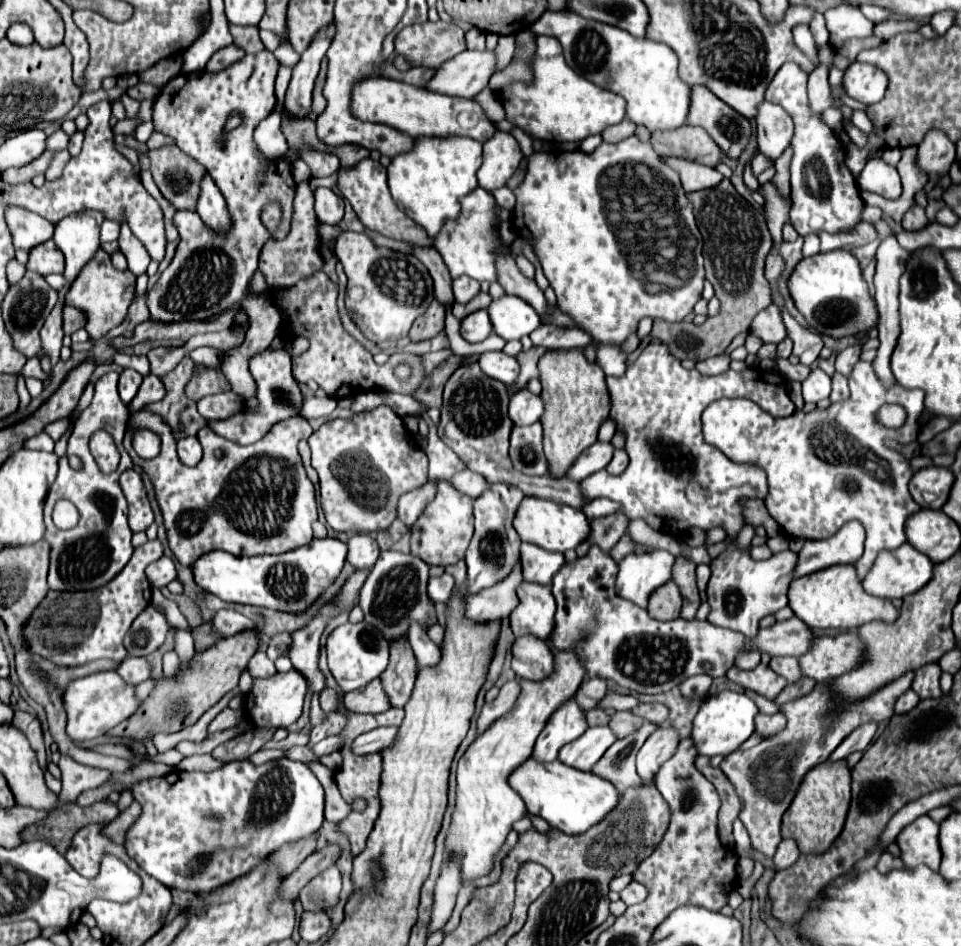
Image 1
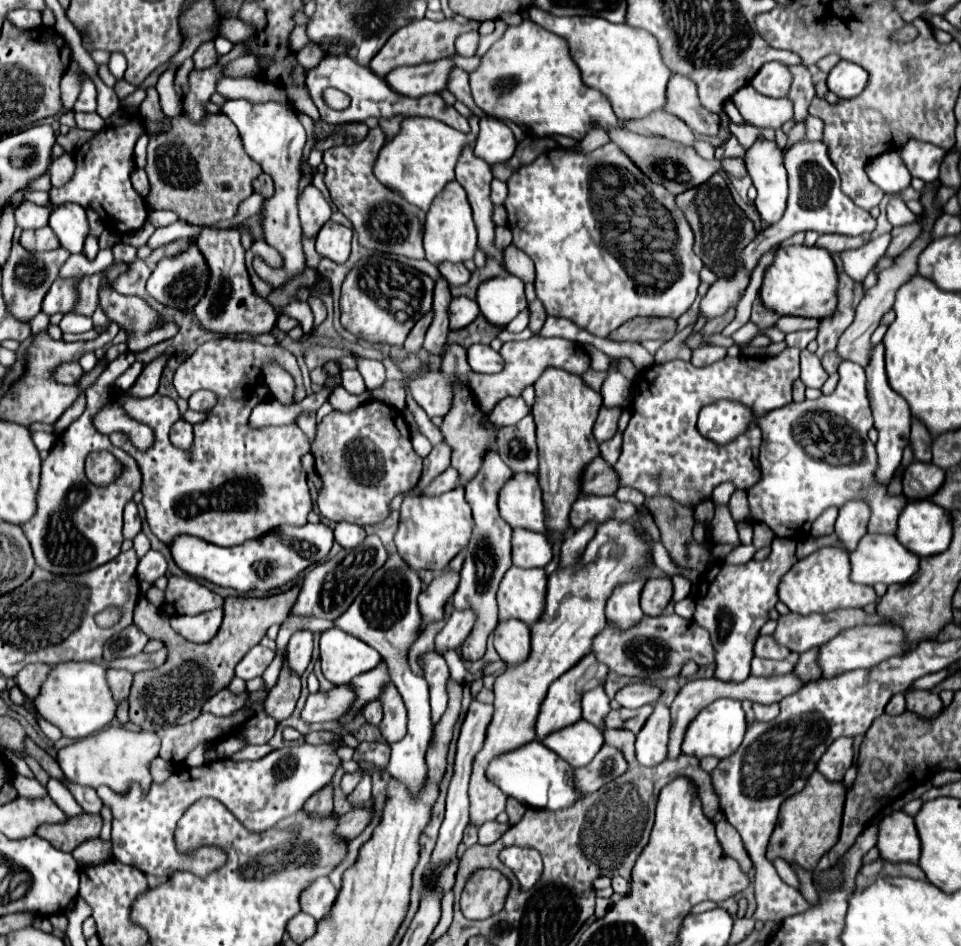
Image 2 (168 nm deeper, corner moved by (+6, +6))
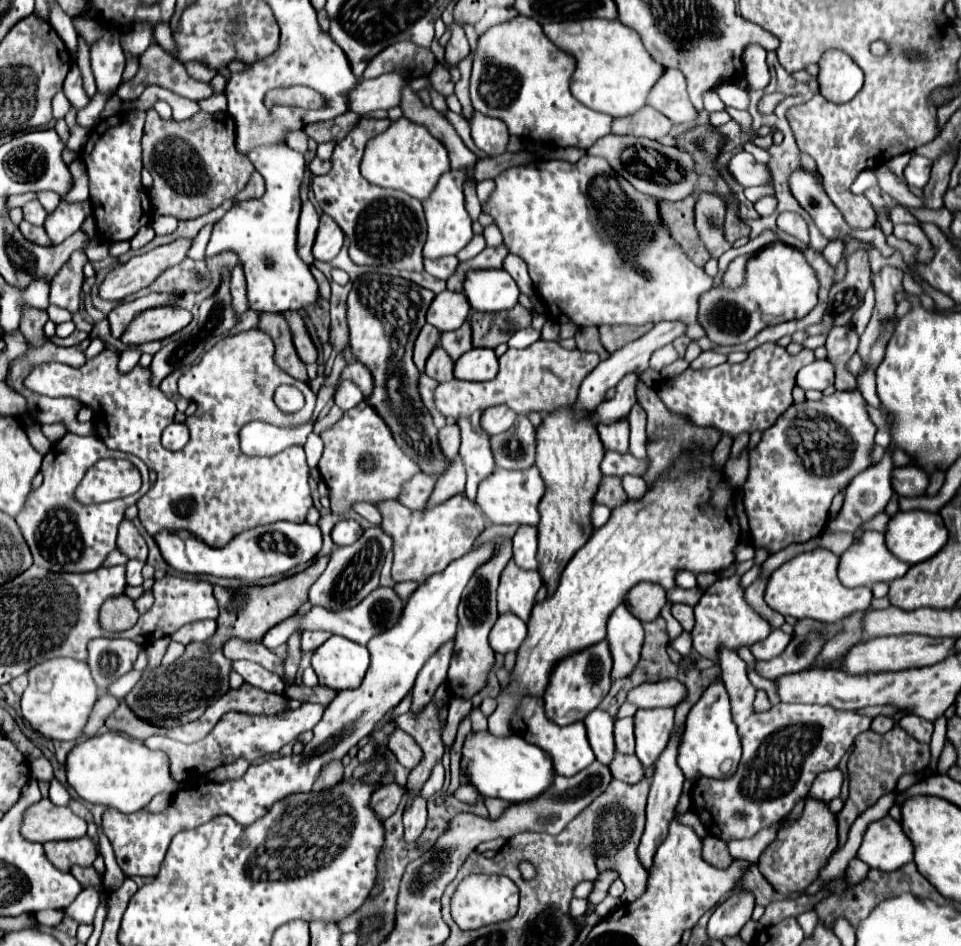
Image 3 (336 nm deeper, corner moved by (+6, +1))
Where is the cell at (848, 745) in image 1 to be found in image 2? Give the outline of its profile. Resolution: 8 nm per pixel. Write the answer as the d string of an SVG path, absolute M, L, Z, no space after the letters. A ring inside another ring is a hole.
M838 738L836 744L832 744L826 754L818 762L818 772L832 782L840 782L846 774L846 770L852 766L852 738Z

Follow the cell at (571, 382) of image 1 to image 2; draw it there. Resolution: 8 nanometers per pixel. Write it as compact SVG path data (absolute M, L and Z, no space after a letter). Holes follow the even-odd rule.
M548 368L534 384L536 402L532 416L538 442L538 480L548 516L548 540L562 540L568 530L568 512L580 496L580 472L600 454L592 428L602 406L602 396L588 388L580 376Z

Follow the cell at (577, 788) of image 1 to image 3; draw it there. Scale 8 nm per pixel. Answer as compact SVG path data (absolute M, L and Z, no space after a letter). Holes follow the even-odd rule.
M472 731L462 749L462 767L466 767L470 783L484 793L484 797L500 797L510 803L524 803L540 797L554 785L556 771L552 759L540 747L516 737L492 737L488 731Z

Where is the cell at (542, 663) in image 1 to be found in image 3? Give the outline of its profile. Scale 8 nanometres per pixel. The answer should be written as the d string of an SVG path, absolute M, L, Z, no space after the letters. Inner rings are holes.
M512 613L500 615L496 625L490 631L490 645L496 653L510 653L518 651L518 647L524 643L528 635L526 623L520 621L520 617L512 617Z

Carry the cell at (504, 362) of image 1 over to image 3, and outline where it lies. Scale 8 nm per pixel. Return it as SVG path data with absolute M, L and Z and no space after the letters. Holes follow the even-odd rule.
M470 349L454 365L456 379L488 381L498 373L498 357L492 349Z

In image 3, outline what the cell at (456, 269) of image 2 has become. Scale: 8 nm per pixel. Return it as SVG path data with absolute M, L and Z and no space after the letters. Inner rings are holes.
M444 257L444 259L440 259L440 261L428 261L428 259L424 259L424 269L426 269L430 275L446 281L446 279L450 279L450 277L456 273L458 263L460 263L458 257Z

